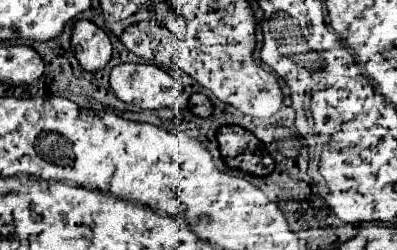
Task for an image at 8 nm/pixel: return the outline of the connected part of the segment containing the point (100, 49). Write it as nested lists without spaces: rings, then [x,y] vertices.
[[[79,19],[73,27],[71,47],[85,71],[99,71],[111,59],[111,41],[95,23]]]

